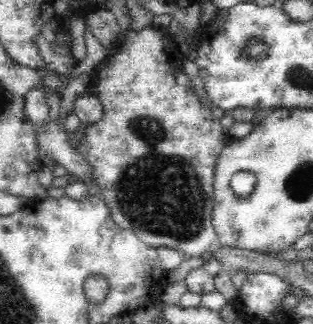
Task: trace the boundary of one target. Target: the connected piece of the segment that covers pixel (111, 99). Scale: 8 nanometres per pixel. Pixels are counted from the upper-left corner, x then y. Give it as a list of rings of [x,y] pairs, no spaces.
[[[154,27],[144,28],[140,33],[130,30],[128,35],[124,36],[124,43],[121,43],[121,48],[117,47],[112,50],[110,56],[110,65],[100,71],[98,83],[96,83],[95,88],[91,89],[92,95],[100,101],[102,108],[104,108],[104,115],[102,115],[102,119],[99,122],[87,124],[85,127],[85,140],[77,149],[77,152],[94,170],[92,171],[92,176],[98,182],[101,196],[110,210],[112,219],[121,228],[134,231],[150,247],[166,246],[184,253],[188,257],[200,257],[206,250],[208,251],[212,242],[217,239],[212,225],[214,171],[217,166],[218,156],[230,138],[222,128],[220,120],[214,118],[211,111],[201,105],[200,99],[194,94],[194,90],[190,86],[182,87],[176,83],[176,74],[181,72],[182,60],[185,54],[180,51],[178,45],[167,32],[158,31]]]

